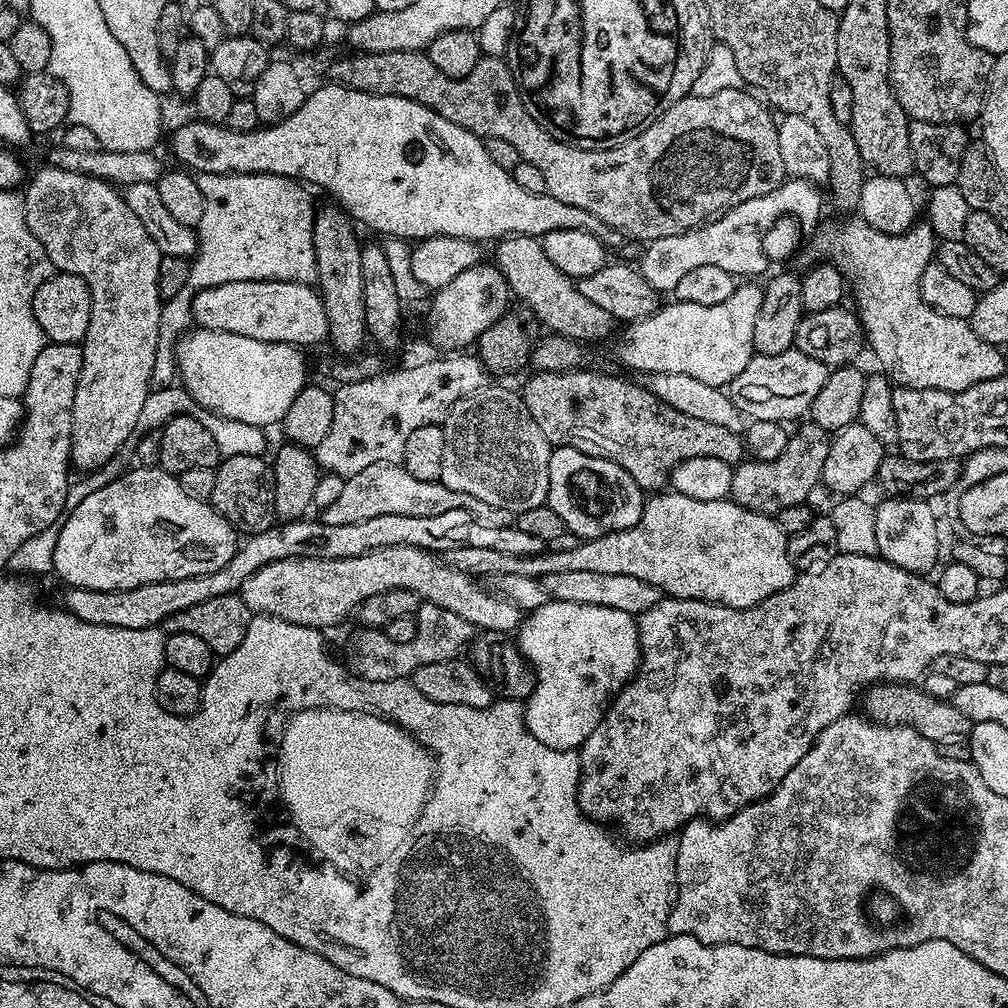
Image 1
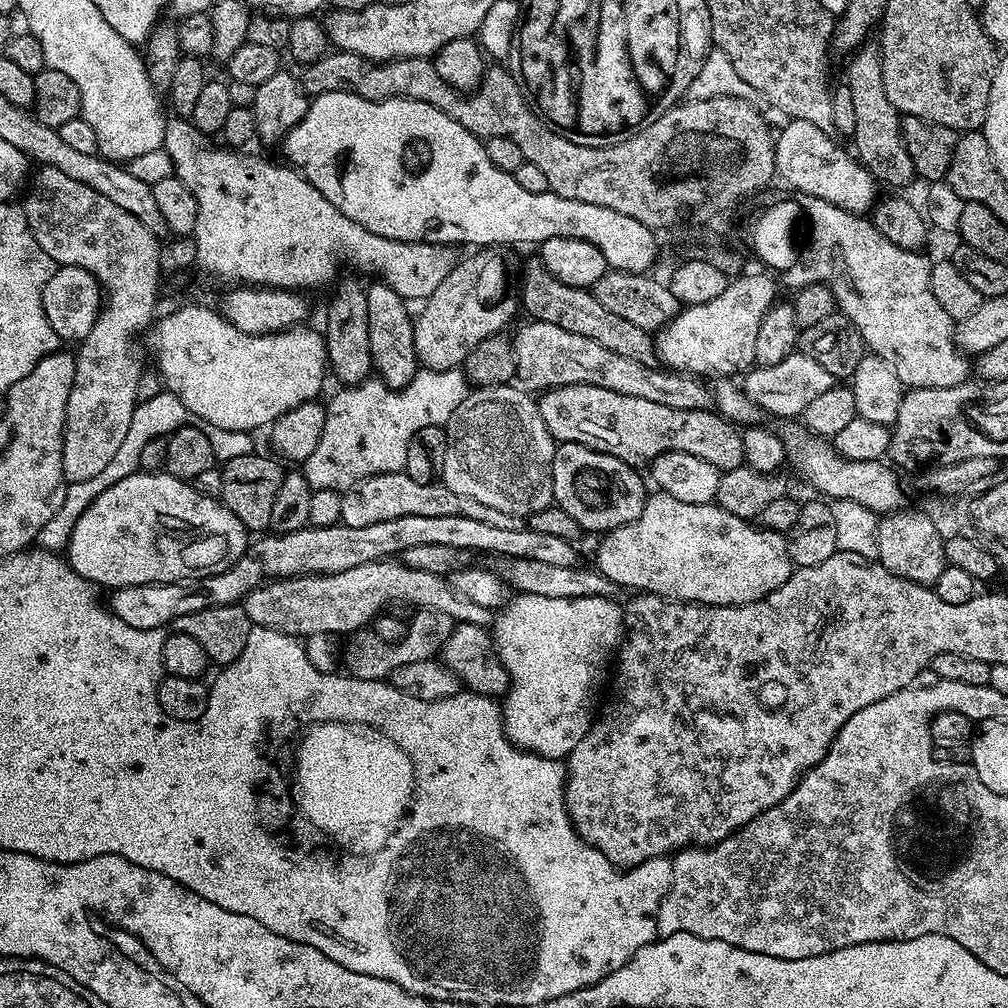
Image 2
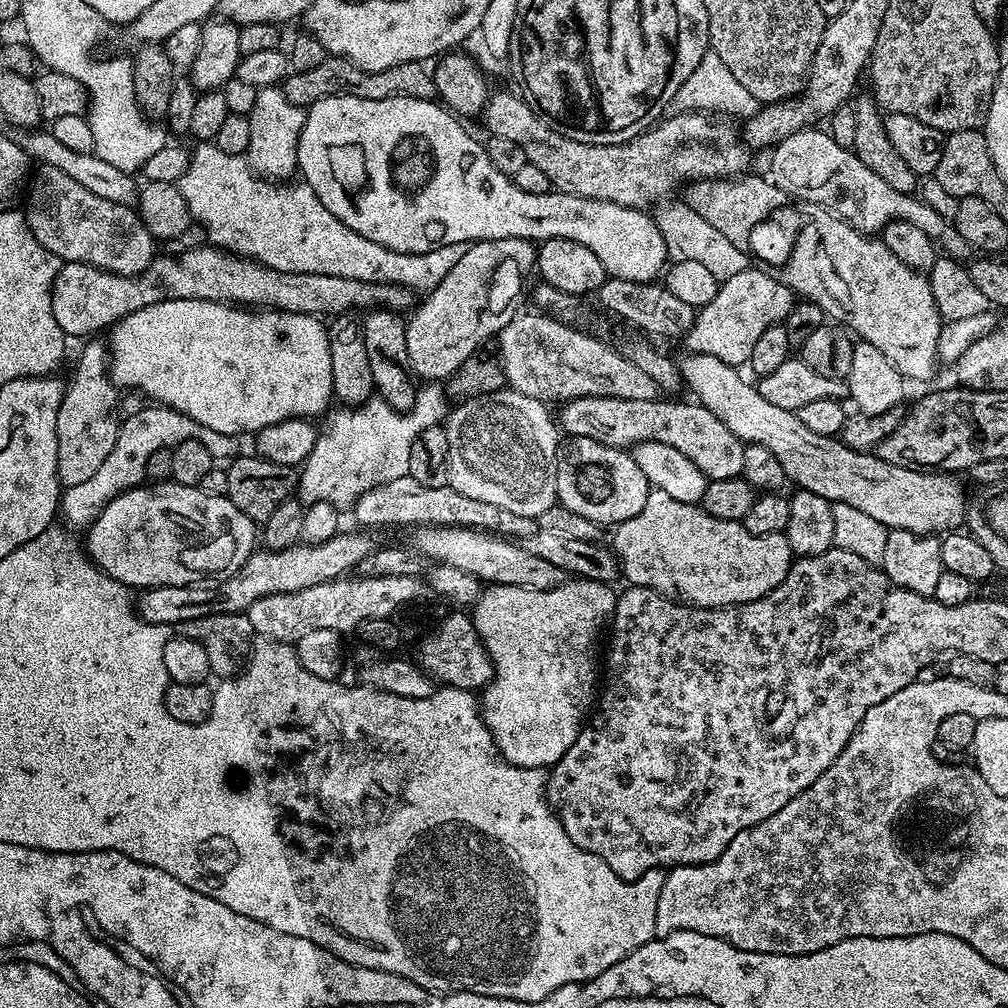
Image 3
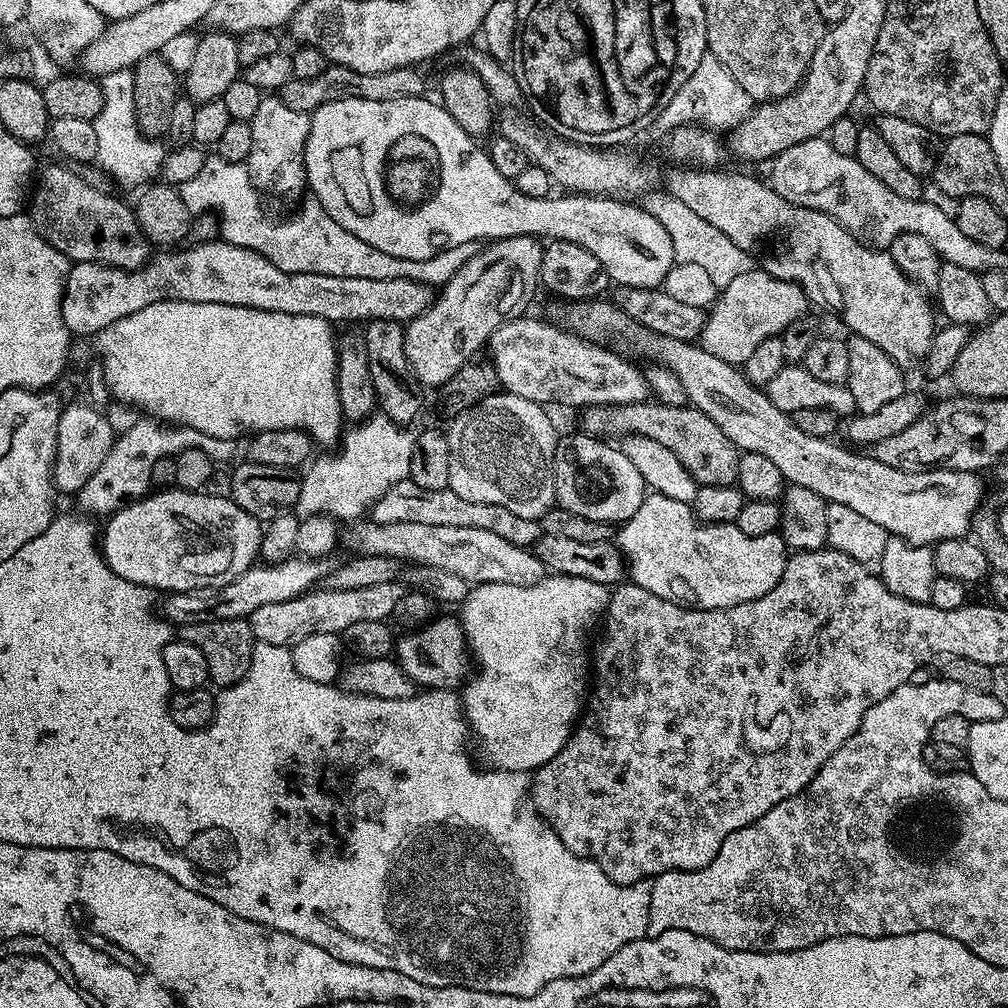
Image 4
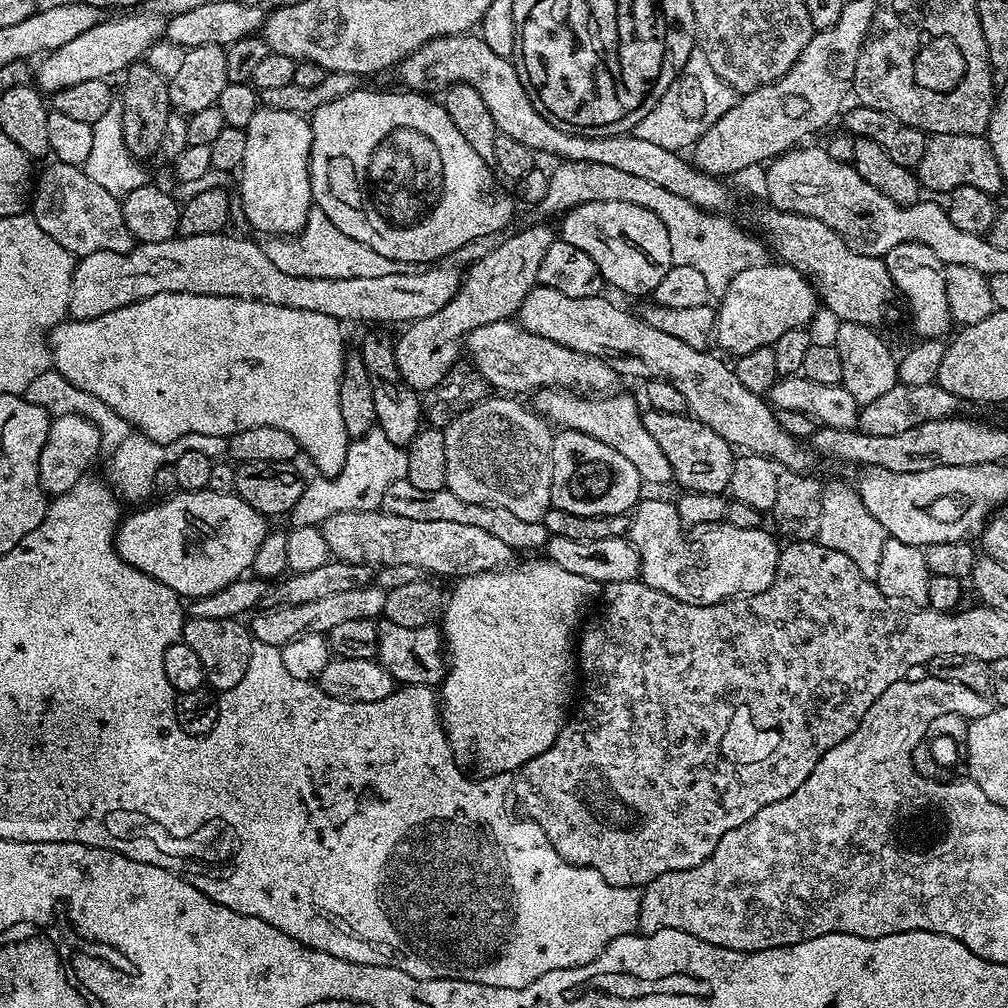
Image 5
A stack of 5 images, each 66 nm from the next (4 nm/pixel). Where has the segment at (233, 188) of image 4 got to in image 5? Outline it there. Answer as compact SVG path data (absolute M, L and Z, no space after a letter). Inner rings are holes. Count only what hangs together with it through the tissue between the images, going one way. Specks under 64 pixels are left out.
M313 206L308 212L308 221L304 229L295 239L276 238L267 245L266 251L278 269L301 276L302 278L328 278L330 280L350 280L354 278L390 278L390 274L404 272L406 265L394 258L386 258L378 254L363 242L350 238L350 234L342 234L322 210Z

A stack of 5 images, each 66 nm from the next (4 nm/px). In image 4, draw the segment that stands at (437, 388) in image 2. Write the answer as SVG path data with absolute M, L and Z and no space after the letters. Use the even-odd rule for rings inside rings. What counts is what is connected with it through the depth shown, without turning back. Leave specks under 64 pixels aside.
M373 414L353 428L356 429L349 436L347 433L343 437L336 460L303 473L298 502L294 505L295 515L301 520L311 516L331 516L340 522L359 520L390 486L408 479L414 440L404 433L407 431L391 423L383 414Z

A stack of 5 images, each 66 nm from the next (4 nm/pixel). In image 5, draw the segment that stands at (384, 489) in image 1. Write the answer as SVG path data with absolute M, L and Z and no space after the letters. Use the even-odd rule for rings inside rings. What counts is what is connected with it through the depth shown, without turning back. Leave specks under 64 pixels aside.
M407 478L394 482L390 490L382 498L383 511L395 516L405 516L414 518L418 522L458 522L465 526L478 526L481 530L486 530L486 534L494 534L501 542L506 542L510 550L516 548L520 552L528 552L531 548L543 549L548 542L548 531L546 526L539 520L526 522L522 518L517 518L511 510L502 510L502 506L490 506L489 504L471 504L462 502L458 494L449 492L447 488L437 492L427 492L417 490L410 486Z

